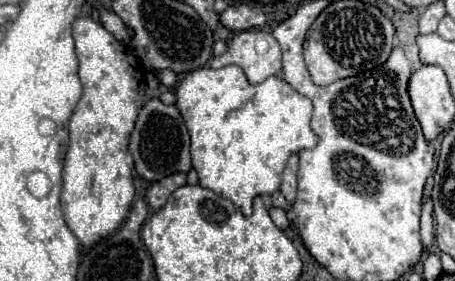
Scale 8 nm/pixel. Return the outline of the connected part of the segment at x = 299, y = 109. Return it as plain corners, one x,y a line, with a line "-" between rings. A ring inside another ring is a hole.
226,65
222,69
200,67
190,71
176,87
176,107
188,127
192,147
192,167
198,173
200,185
212,189
216,195
230,199
242,213
248,217
252,213
252,199
256,195
272,195
280,189
282,171
286,159
292,153
314,147
318,137
310,129
312,101
300,93
296,93
284,79
268,77
260,85
250,85
244,77
244,71
238,65

